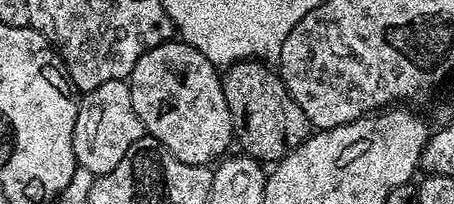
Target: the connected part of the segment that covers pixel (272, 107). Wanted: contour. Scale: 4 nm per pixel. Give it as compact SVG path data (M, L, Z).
M260 60L236 62L223 71L222 81L226 104L230 108L232 117L232 133L238 146L240 142L239 149L261 164L275 164L285 158L293 148L302 145L308 139L310 127L306 120L306 112L302 112L302 108L298 108L298 104L294 104L279 73L275 69L267 70L264 66L267 65Z

